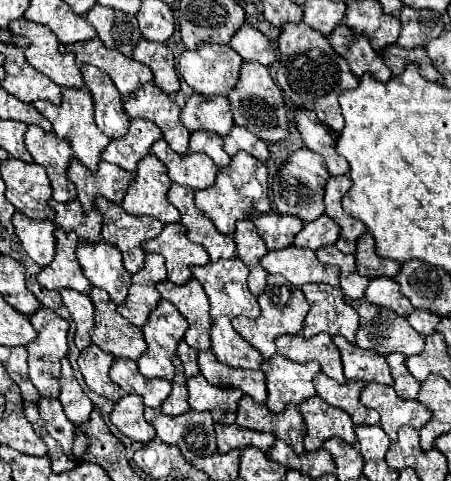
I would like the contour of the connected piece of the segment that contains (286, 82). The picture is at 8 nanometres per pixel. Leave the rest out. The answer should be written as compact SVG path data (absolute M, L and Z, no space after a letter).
M304 22L284 26L278 38L278 48L280 64L276 72L276 82L282 88L284 96L294 106L316 112L320 122L326 122L326 126L330 126L334 132L340 132L344 128L344 118L338 98L344 90L354 90L358 86L358 80L352 76L346 60L334 52L328 38L324 38L320 32L312 30Z

